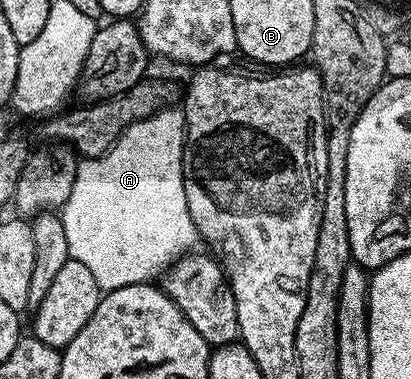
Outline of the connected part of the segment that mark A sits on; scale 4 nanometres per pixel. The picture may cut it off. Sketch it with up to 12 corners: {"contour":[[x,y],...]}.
{"contour":[[184,112],[77,165],[68,256],[101,291],[198,242]]}

